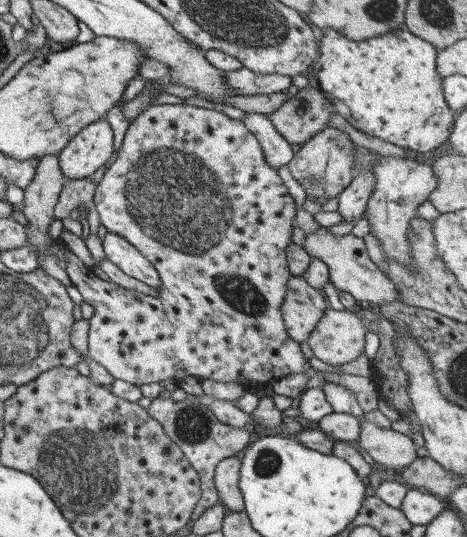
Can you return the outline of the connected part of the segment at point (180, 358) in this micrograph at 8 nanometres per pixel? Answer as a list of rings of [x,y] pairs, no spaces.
[[[185,103],[161,105],[152,104],[146,109],[142,110],[142,112],[140,112],[140,114],[138,114],[138,116],[136,116],[136,118],[134,118],[134,120],[132,120],[130,124],[128,124],[128,127],[122,139],[122,143],[120,144],[120,148],[118,149],[118,152],[116,152],[116,155],[117,156],[114,161],[112,161],[112,163],[110,163],[110,166],[106,168],[106,170],[104,170],[104,174],[102,175],[100,182],[94,189],[94,193],[92,195],[92,203],[94,203],[94,209],[97,211],[100,223],[105,226],[106,231],[110,231],[110,233],[116,233],[116,235],[124,237],[124,239],[126,239],[126,241],[128,241],[128,243],[130,243],[132,247],[135,247],[145,258],[147,258],[147,261],[155,267],[155,271],[158,273],[159,281],[161,282],[161,284],[160,288],[155,289],[157,293],[159,293],[159,295],[154,298],[153,295],[142,294],[140,292],[136,292],[135,290],[125,290],[124,288],[121,288],[119,285],[116,285],[112,282],[101,281],[92,273],[91,270],[83,267],[82,261],[80,261],[80,259],[76,255],[72,254],[70,249],[68,250],[68,247],[59,238],[57,240],[54,240],[53,243],[58,245],[58,249],[60,249],[60,251],[64,251],[64,253],[69,253],[66,254],[66,258],[62,263],[63,271],[66,273],[68,280],[71,282],[71,285],[73,285],[76,290],[78,290],[78,293],[84,299],[84,302],[92,306],[93,309],[92,315],[87,321],[87,323],[89,324],[89,331],[87,334],[87,359],[95,361],[96,363],[104,366],[104,368],[106,368],[106,371],[113,377],[113,379],[127,381],[130,382],[132,385],[137,386],[144,385],[144,383],[152,383],[154,381],[158,381],[158,379],[162,381],[162,379],[168,379],[168,377],[178,377],[178,371],[182,371],[184,375],[198,375],[198,377],[210,377],[210,379],[216,379],[216,381],[226,381],[226,379],[258,379],[258,381],[252,381],[254,383],[270,381],[270,379],[278,379],[290,373],[302,373],[308,374],[308,377],[312,376],[312,374],[314,374],[314,371],[312,371],[312,369],[309,367],[306,358],[303,357],[298,343],[290,340],[288,338],[288,335],[285,333],[282,315],[279,310],[286,292],[286,283],[291,277],[286,266],[285,251],[286,246],[288,246],[288,244],[292,242],[290,239],[290,235],[292,227],[295,225],[295,221],[293,219],[294,213],[296,212],[296,205],[291,195],[288,193],[286,186],[282,183],[282,180],[280,180],[278,174],[276,174],[276,170],[268,167],[268,163],[264,161],[262,149],[260,149],[260,146],[258,145],[258,141],[256,141],[254,134],[250,133],[248,129],[246,129],[246,126],[242,124],[242,121],[231,119],[230,117],[227,117],[221,112],[215,110],[196,107]]]

